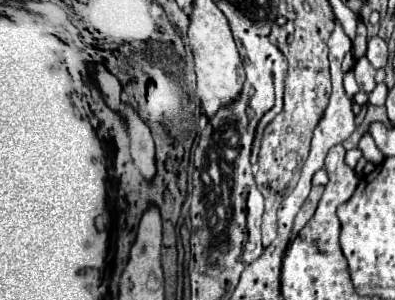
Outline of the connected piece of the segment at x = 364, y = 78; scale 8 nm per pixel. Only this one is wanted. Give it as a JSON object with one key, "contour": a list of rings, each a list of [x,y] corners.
{"contour":[[[361,57],[361,59],[357,61],[355,79],[357,79],[361,91],[365,91],[365,93],[371,93],[371,91],[375,89],[375,69],[371,67],[371,63],[369,63],[365,57]]]}

